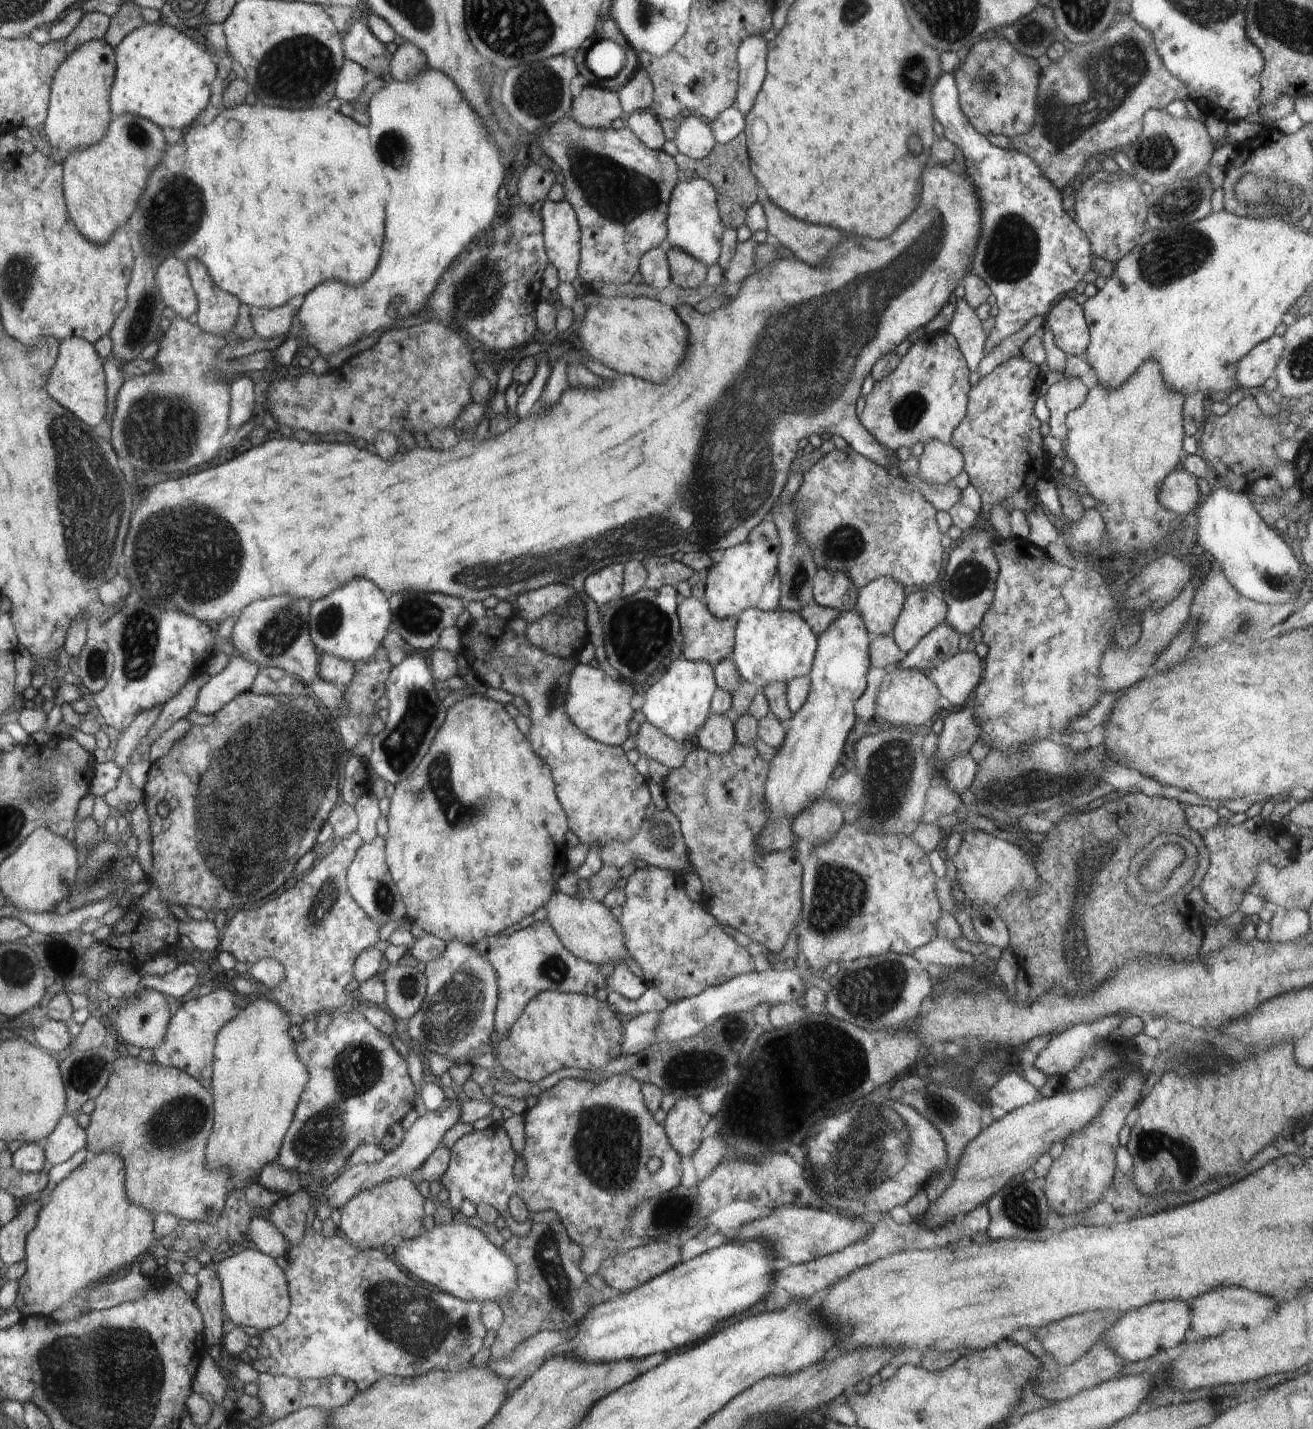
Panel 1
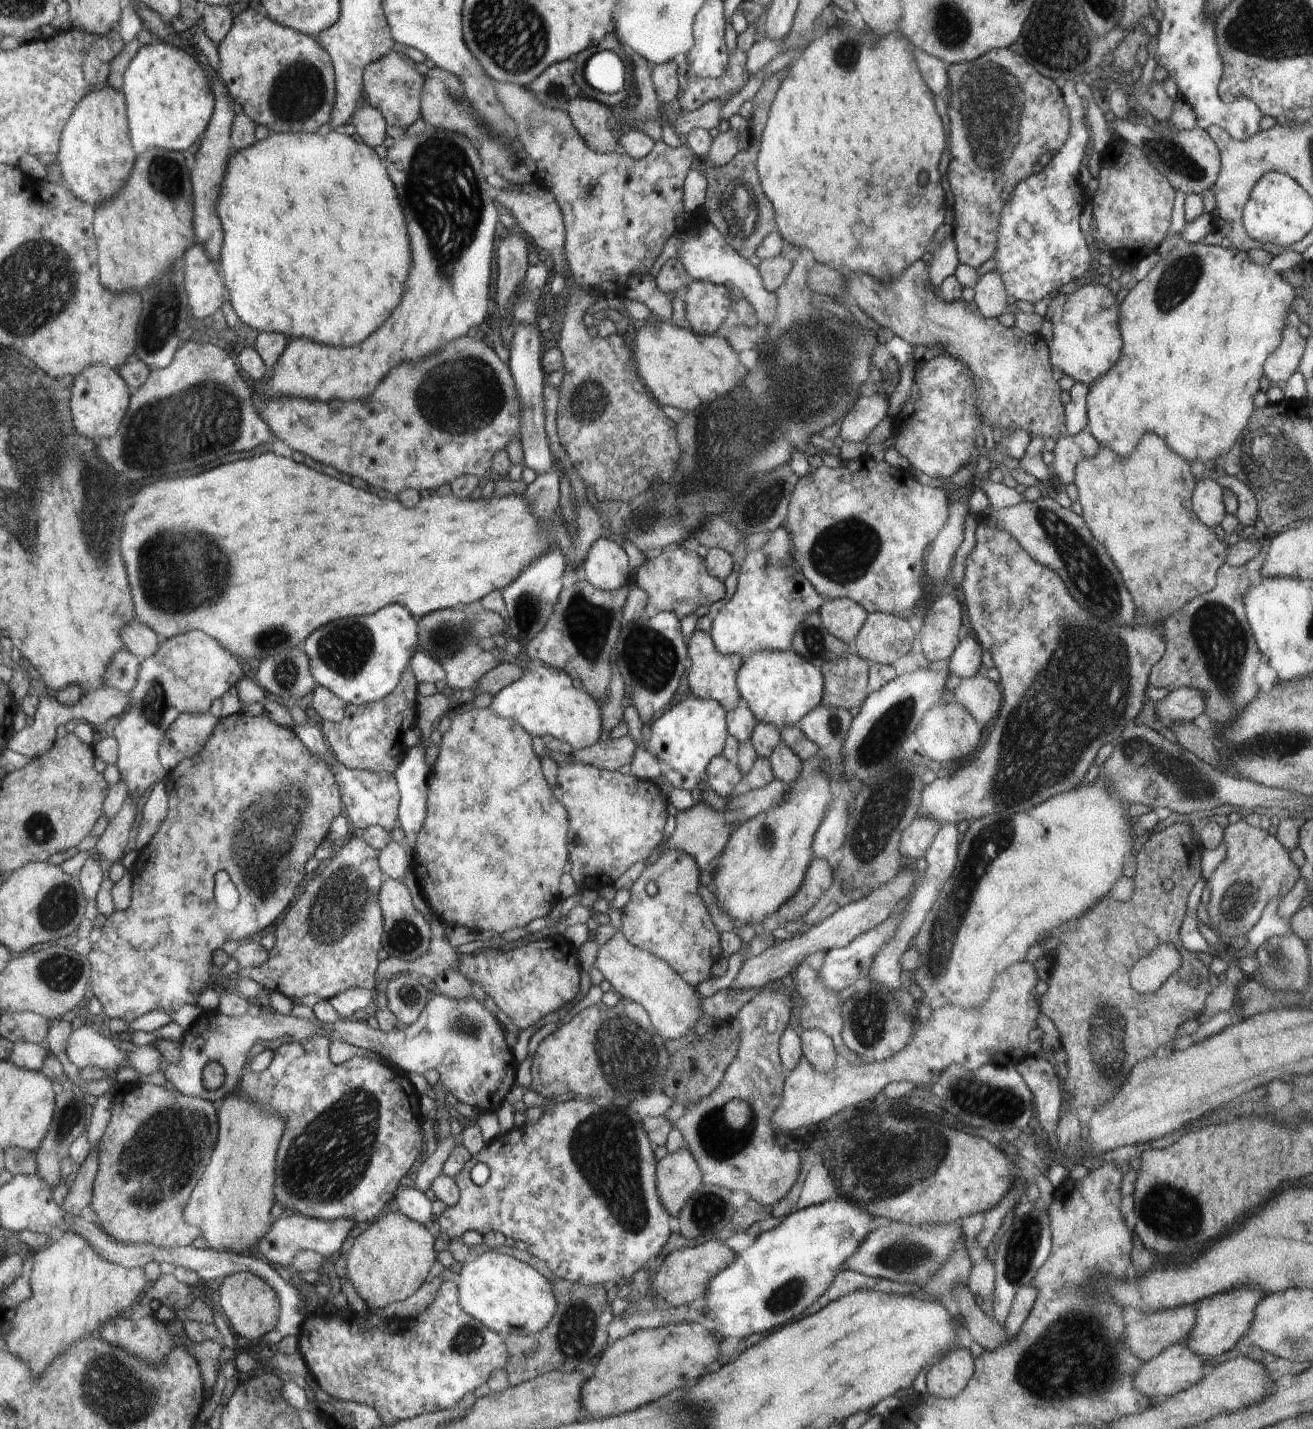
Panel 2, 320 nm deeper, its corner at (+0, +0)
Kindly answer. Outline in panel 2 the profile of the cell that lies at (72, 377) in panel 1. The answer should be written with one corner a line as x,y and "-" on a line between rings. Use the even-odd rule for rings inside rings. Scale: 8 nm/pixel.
100,363
89,365
73,379
70,389
71,413
80,434
96,442
113,437
119,431
119,424
127,414
132,394
128,384
116,371

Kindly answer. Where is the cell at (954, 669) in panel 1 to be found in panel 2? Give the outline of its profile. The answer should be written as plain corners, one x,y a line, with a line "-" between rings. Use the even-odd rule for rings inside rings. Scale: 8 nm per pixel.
980,672
962,679
952,695
982,726
997,718
1003,702
998,684

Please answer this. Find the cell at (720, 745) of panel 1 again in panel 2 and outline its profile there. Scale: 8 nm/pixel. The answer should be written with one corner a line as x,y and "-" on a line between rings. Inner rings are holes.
724,756
712,759
706,771
708,788
724,799
744,787
744,774
736,763
726,760

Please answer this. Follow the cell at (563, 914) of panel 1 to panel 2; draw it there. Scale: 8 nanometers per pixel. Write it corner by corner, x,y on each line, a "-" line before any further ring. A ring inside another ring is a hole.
618,929
615,935
599,948
596,968
610,982
611,988
615,988
624,998
630,998
647,1009
652,1024
666,1040
686,1035
704,1015
703,997
696,988
689,985
683,976
679,976
679,973
665,960
644,949
636,948
624,936
621,929

